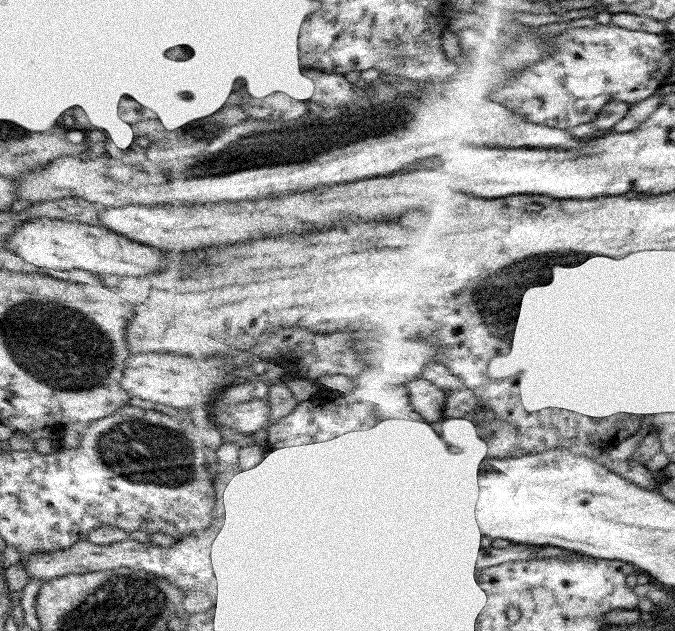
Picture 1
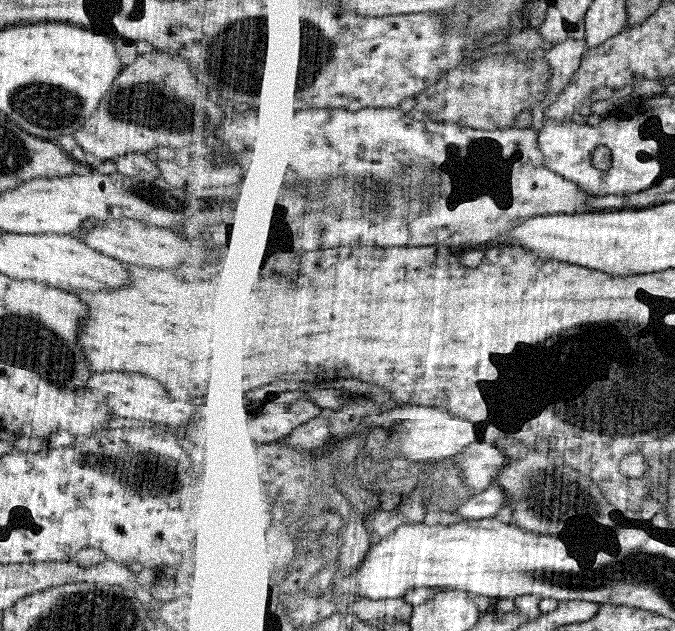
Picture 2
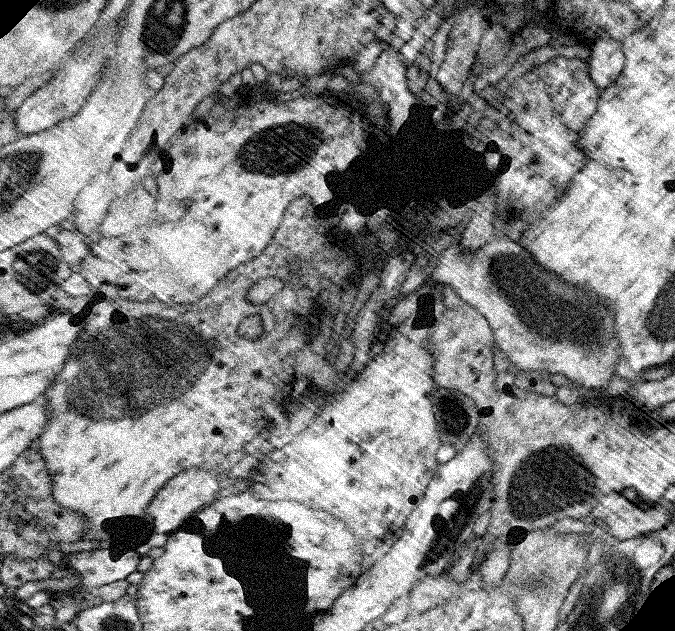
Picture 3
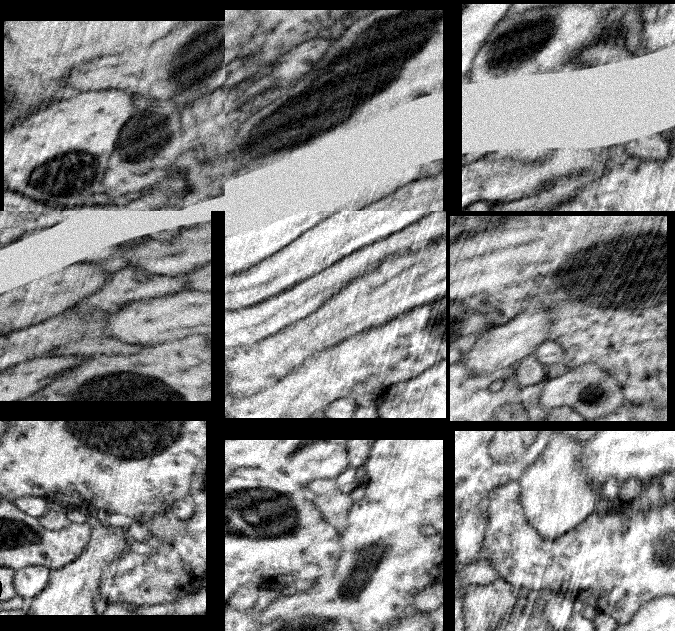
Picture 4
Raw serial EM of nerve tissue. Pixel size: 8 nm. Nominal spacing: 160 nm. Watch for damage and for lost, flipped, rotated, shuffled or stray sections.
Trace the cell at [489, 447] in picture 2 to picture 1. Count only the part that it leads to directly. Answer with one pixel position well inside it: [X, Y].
[429, 400]

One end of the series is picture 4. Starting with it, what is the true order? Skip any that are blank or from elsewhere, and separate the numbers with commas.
4, 1, 2, 3

